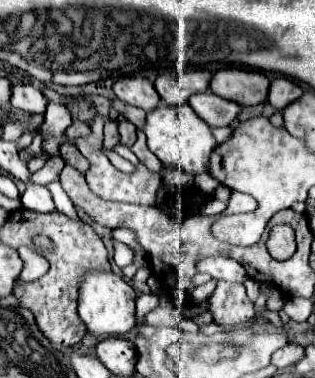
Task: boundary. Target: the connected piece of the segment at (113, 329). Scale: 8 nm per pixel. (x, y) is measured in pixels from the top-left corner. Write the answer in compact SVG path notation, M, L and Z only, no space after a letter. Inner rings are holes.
M86 273L80 283L78 313L86 325L86 331L96 337L118 337L136 327L136 291L122 277L114 273Z

